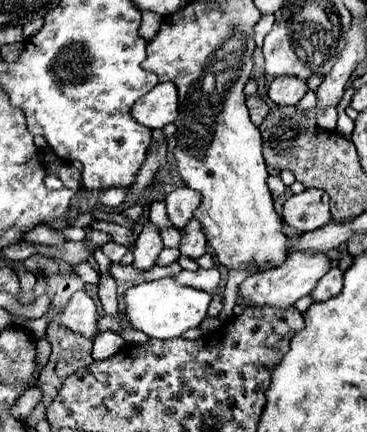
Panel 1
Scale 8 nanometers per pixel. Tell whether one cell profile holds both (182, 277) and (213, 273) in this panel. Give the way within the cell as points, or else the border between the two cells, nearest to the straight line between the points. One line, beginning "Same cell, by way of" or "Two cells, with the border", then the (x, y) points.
Same cell, by way of (198, 280)

